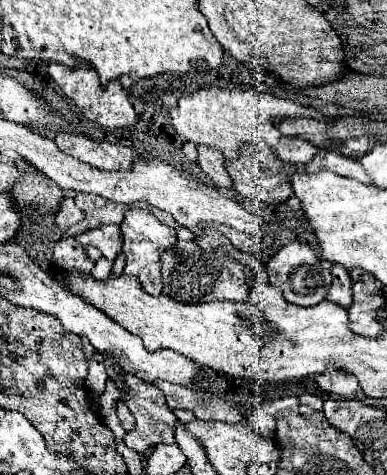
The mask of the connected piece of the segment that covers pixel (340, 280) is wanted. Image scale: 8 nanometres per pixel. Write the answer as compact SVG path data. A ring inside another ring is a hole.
M333 265L331 273L333 273L333 283L331 283L327 299L333 303L339 303L341 307L347 309L351 305L351 285L353 285L349 271L341 265Z

